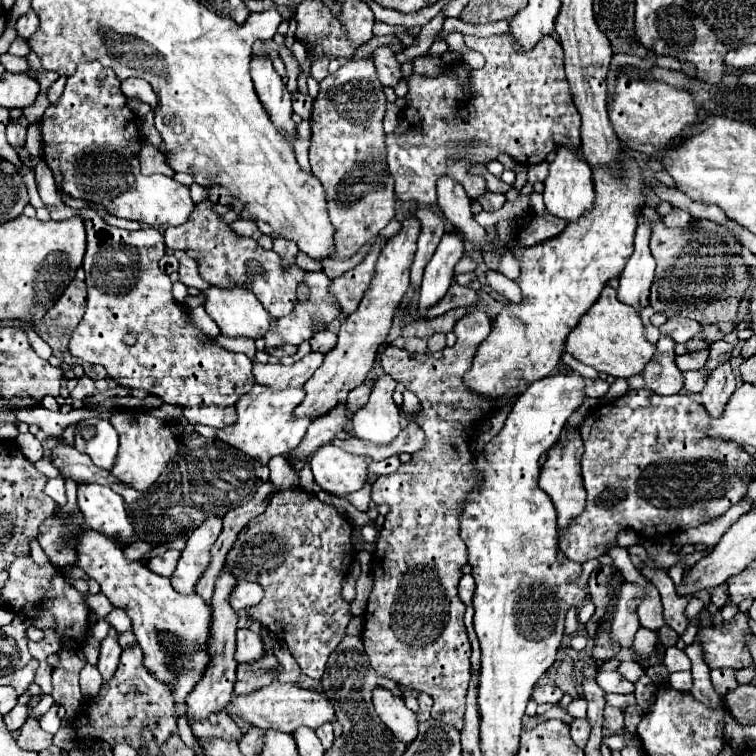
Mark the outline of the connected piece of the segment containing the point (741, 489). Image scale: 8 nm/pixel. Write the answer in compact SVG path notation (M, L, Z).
M629 390L625 396L599 406L585 418L579 432L585 444L581 472L587 504L559 542L559 548L569 560L585 564L587 560L599 558L621 530L633 530L645 542L661 542L665 540L665 532L681 532L723 516L745 496L753 480L753 458L739 444L709 440L705 436L705 414L703 404L691 396L657 396L649 390Z

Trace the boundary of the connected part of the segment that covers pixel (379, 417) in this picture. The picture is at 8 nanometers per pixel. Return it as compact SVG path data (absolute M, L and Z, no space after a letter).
M389 374L379 376L373 386L369 402L355 412L353 432L359 440L387 446L397 438L401 430L399 408L391 398L395 384L397 382Z

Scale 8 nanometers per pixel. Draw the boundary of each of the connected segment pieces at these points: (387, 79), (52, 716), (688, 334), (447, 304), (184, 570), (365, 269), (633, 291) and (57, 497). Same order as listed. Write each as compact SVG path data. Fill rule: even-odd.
M379 46L375 48L375 52L371 54L371 60L375 64L377 70L377 78L383 86L395 86L397 80L401 78L399 72L399 64L395 62L395 54L389 46Z
M53 704L51 708L49 708L49 712L47 714L43 714L41 716L41 728L45 730L45 732L49 732L49 734L55 734L59 728L61 728L61 720L59 720L59 716L57 716L57 708L59 708L59 704Z
M669 318L659 330L663 334L669 334L675 342L685 344L701 330L701 324L697 320L689 320L689 318Z
M453 284L449 288L449 292L445 294L445 300L433 308L433 312L429 312L429 318L435 318L439 314L445 314L453 308L459 308L459 306L473 306L479 302L479 290L473 290L469 286L459 286L459 284Z
M213 514L205 518L203 524L195 528L195 532L191 532L191 536L187 538L185 550L181 552L179 564L171 576L171 586L177 592L181 594L195 592L197 576L201 576L201 572L207 568L211 558L209 550L217 540L217 536L221 534L221 528L223 528L223 518Z
M379 236L377 242L371 246L371 250L365 254L365 258L349 272L345 272L343 276L335 278L331 282L331 294L335 296L335 300L341 304L343 314L351 314L357 310L365 290L369 288L373 276L375 276L375 264L377 264L377 256L381 254L381 250L385 248L387 238Z
M645 218L645 222L637 228L635 234L635 252L631 254L623 274L619 276L617 298L637 312L639 308L649 304L649 288L655 278L655 258L649 252L653 220Z
M61 476L49 478L47 484L45 484L45 494L51 496L57 506L65 506L65 502L67 502L67 498L65 498L65 480Z

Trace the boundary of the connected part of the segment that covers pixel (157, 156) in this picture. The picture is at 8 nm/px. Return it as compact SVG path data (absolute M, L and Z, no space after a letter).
M143 144L141 146L141 154L139 154L139 166L141 166L141 172L143 174L155 174L155 172L161 172L165 176L173 176L173 168L165 162L165 156L161 150L157 150L155 146L151 144Z

